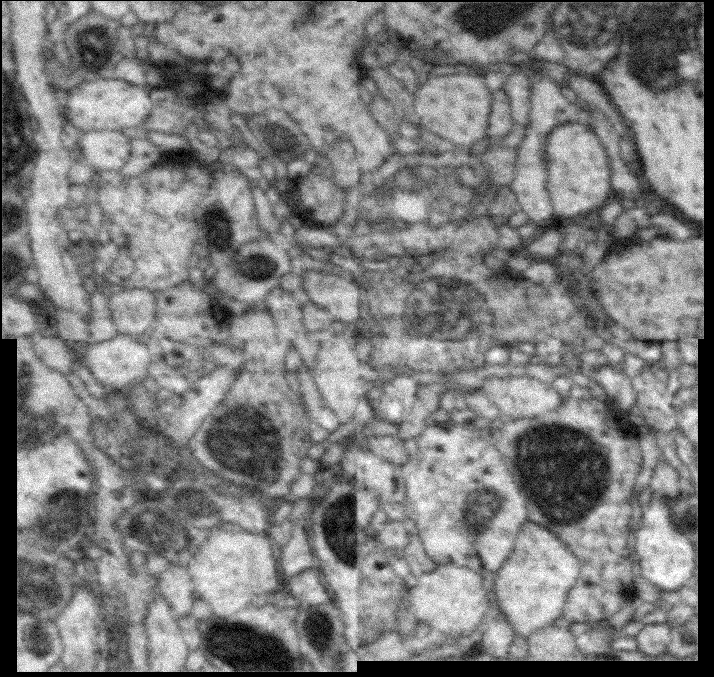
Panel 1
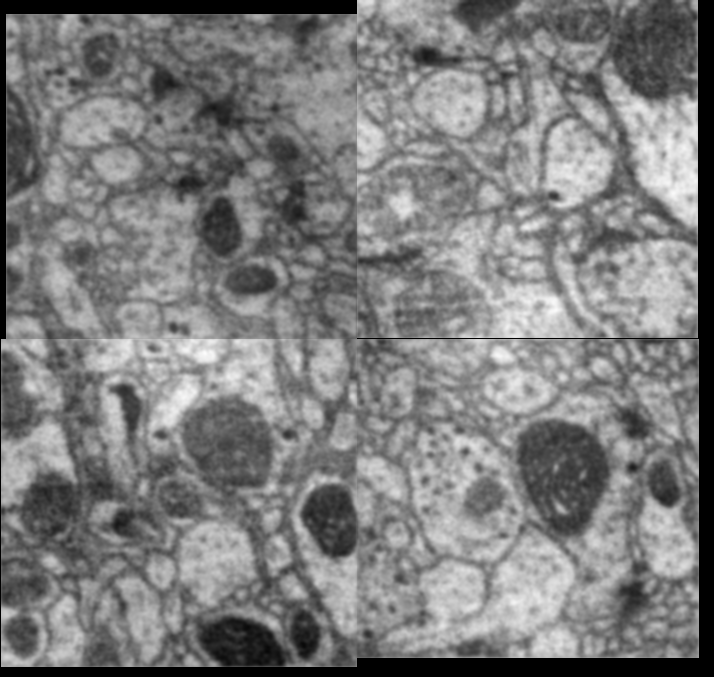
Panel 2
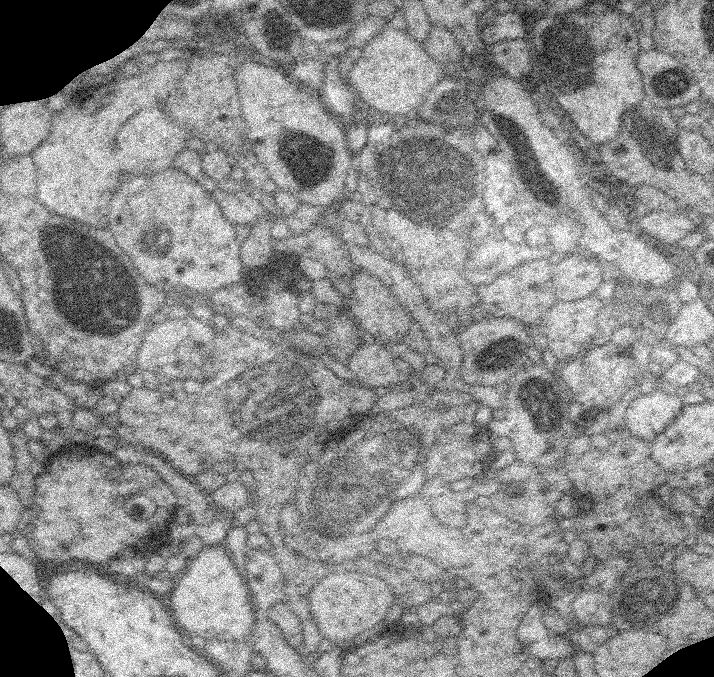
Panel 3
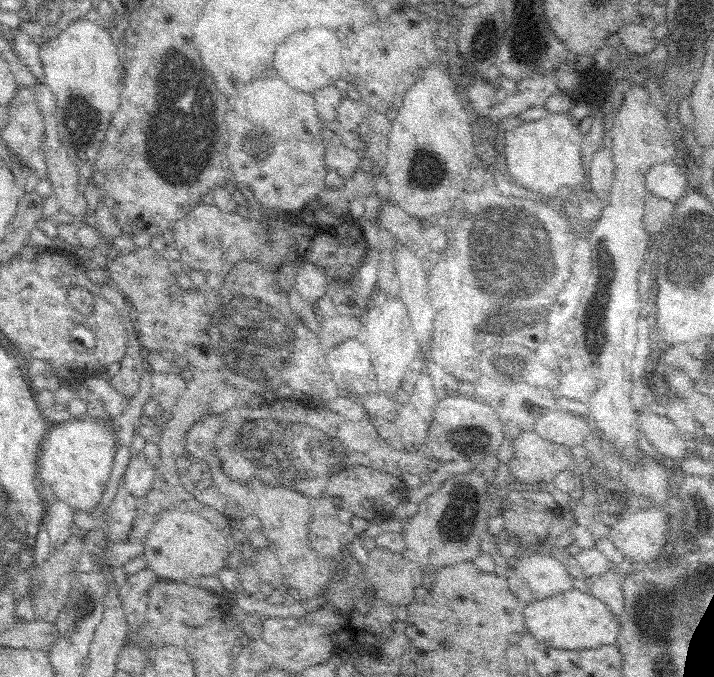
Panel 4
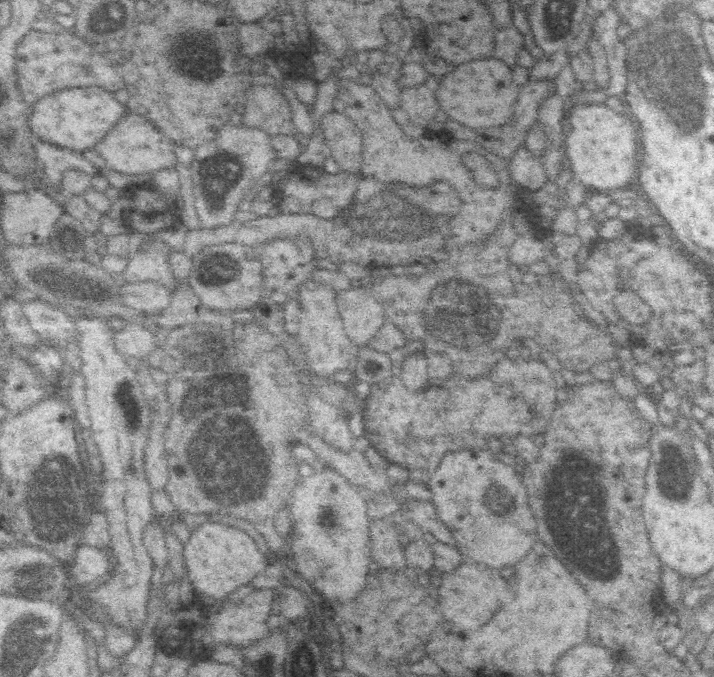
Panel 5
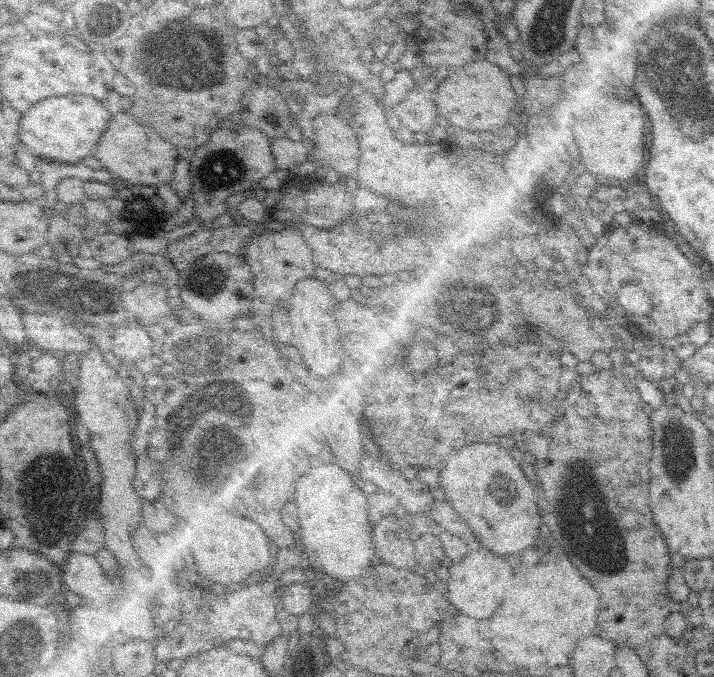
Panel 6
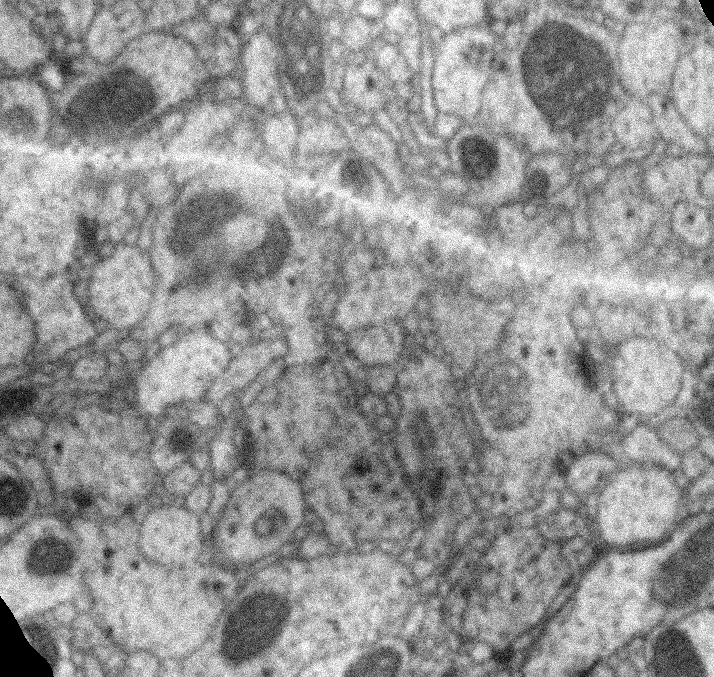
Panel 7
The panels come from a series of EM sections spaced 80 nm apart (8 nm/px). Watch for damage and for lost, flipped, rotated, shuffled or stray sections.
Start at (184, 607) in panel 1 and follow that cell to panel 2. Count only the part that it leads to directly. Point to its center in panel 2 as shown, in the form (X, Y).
(160, 567)

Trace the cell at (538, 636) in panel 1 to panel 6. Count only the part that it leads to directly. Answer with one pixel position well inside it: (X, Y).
(594, 659)

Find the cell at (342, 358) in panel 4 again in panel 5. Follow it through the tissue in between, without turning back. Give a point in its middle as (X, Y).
(362, 313)

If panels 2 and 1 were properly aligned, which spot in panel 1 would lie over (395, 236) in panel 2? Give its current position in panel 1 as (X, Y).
(401, 239)

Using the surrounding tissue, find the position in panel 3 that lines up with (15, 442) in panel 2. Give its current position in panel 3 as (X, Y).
(623, 95)

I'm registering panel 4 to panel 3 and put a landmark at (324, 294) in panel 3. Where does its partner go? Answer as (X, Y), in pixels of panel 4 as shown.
(358, 284)

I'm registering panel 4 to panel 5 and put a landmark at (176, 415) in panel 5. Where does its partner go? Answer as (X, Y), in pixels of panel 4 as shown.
(551, 307)

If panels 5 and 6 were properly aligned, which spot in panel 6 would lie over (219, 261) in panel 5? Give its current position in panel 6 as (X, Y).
(213, 268)

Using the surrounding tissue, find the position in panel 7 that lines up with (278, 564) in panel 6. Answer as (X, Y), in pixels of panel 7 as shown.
(118, 340)

